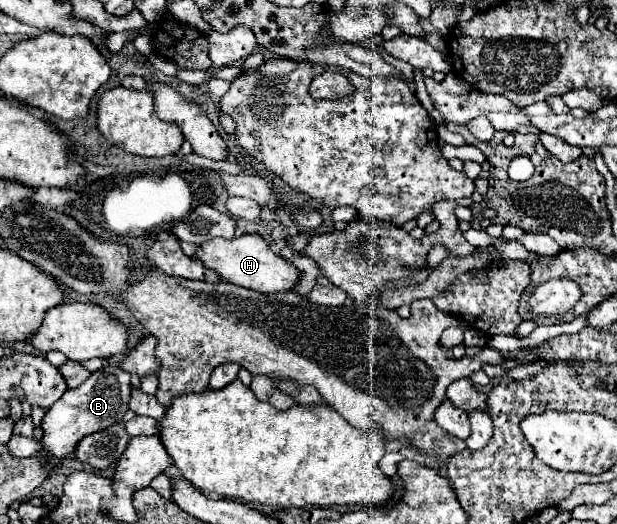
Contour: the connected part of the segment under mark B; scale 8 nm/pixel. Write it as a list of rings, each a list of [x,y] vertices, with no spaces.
[[[111,365],[91,373],[91,377],[83,381],[77,389],[67,389],[63,397],[47,409],[41,421],[43,437],[41,437],[39,453],[45,453],[45,457],[55,455],[55,459],[67,459],[67,461],[73,459],[73,451],[85,435],[103,431],[113,423],[121,423],[123,415],[129,409],[127,405],[129,405],[131,389],[133,387],[129,383],[129,375],[119,367],[111,367]]]

